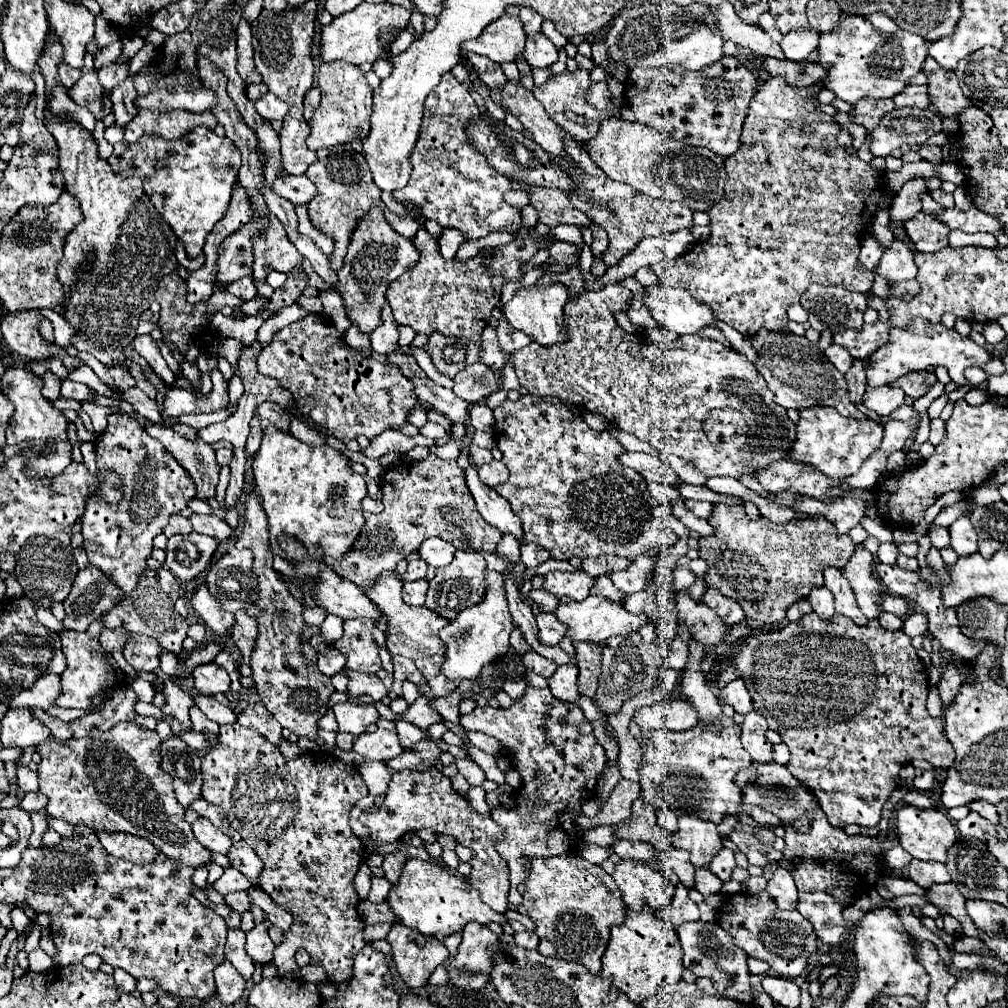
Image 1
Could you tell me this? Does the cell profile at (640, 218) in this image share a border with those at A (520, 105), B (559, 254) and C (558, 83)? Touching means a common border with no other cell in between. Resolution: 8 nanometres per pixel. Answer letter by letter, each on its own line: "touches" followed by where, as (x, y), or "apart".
A: touches (563, 149)
B: apart
C: touches (573, 138)

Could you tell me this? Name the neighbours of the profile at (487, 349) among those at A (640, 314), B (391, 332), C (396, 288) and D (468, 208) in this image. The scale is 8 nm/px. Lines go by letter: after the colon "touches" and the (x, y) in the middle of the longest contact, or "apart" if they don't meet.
A: apart
B: apart
C: touches (482, 332)
D: apart

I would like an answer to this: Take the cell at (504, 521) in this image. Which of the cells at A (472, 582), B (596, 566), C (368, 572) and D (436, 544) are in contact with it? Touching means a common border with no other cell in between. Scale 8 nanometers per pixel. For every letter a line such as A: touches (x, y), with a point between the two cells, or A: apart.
A: apart
B: apart
C: touches (476, 506)
D: apart

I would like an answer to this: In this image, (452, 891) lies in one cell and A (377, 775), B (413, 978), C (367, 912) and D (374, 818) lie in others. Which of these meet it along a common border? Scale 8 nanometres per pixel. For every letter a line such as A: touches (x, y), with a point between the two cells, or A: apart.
A: apart
B: touches (416, 929)
C: touches (392, 911)
D: touches (482, 899)

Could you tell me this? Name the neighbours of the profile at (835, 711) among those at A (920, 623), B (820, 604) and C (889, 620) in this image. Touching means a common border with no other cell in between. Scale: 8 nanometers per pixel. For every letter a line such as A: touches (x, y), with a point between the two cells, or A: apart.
A: touches (907, 633)
B: touches (821, 617)
C: touches (887, 629)

